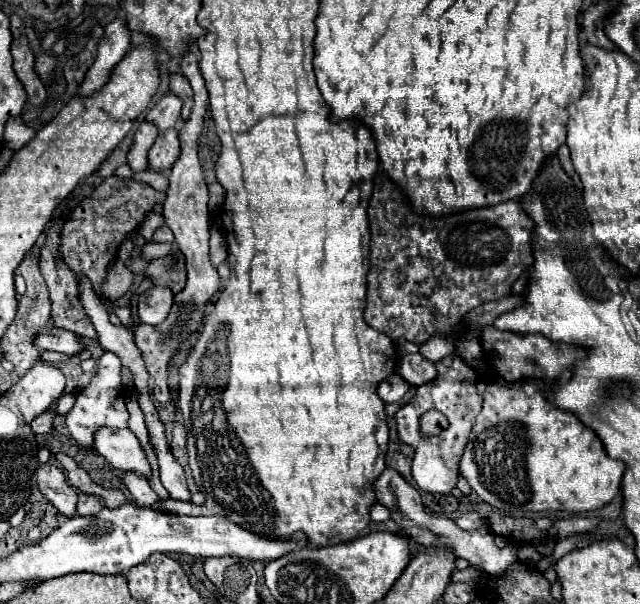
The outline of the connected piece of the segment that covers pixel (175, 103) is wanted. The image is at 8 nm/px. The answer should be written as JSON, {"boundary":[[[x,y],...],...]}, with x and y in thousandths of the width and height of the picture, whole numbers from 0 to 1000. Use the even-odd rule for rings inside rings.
{"boundary":[[[264,152],[264,156],[252,159],[252,166],[233,182],[227,199],[239,202],[248,212],[248,219],[258,219],[261,212],[277,209],[277,199],[283,192],[283,175],[286,175],[283,162]]]}

